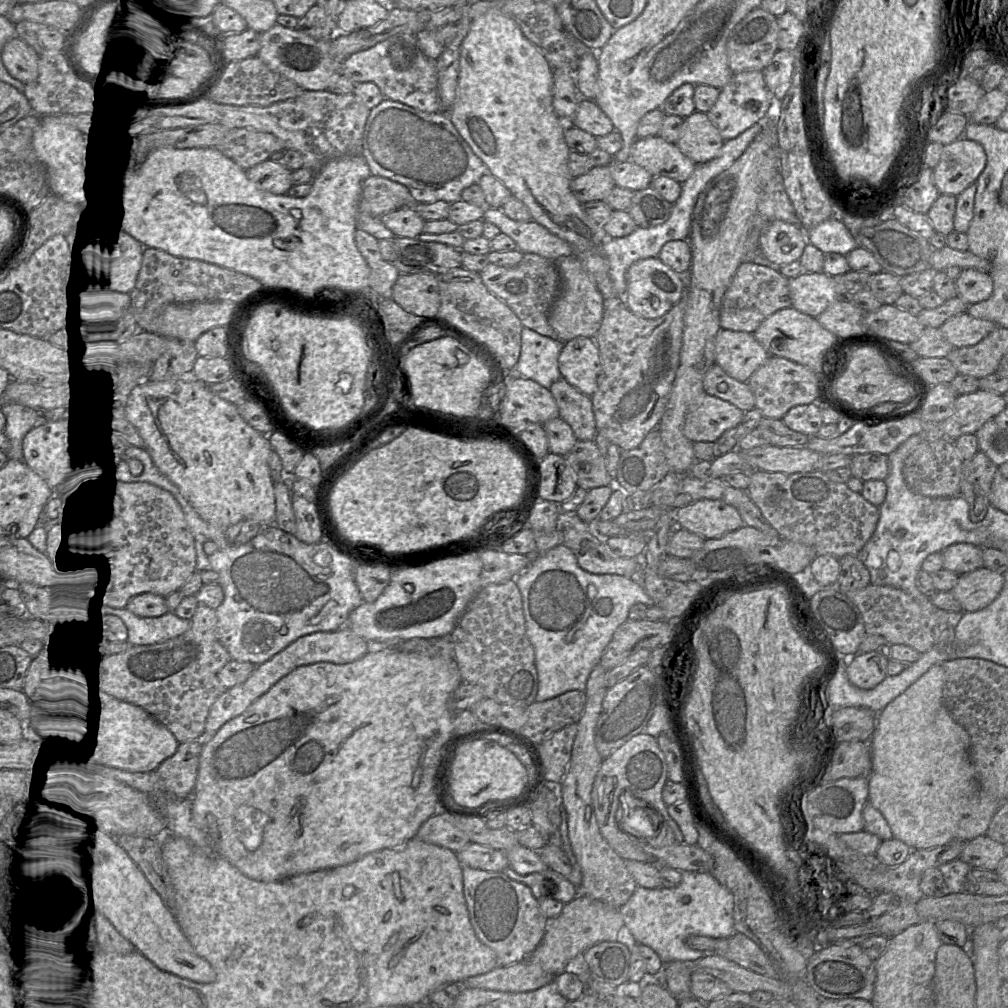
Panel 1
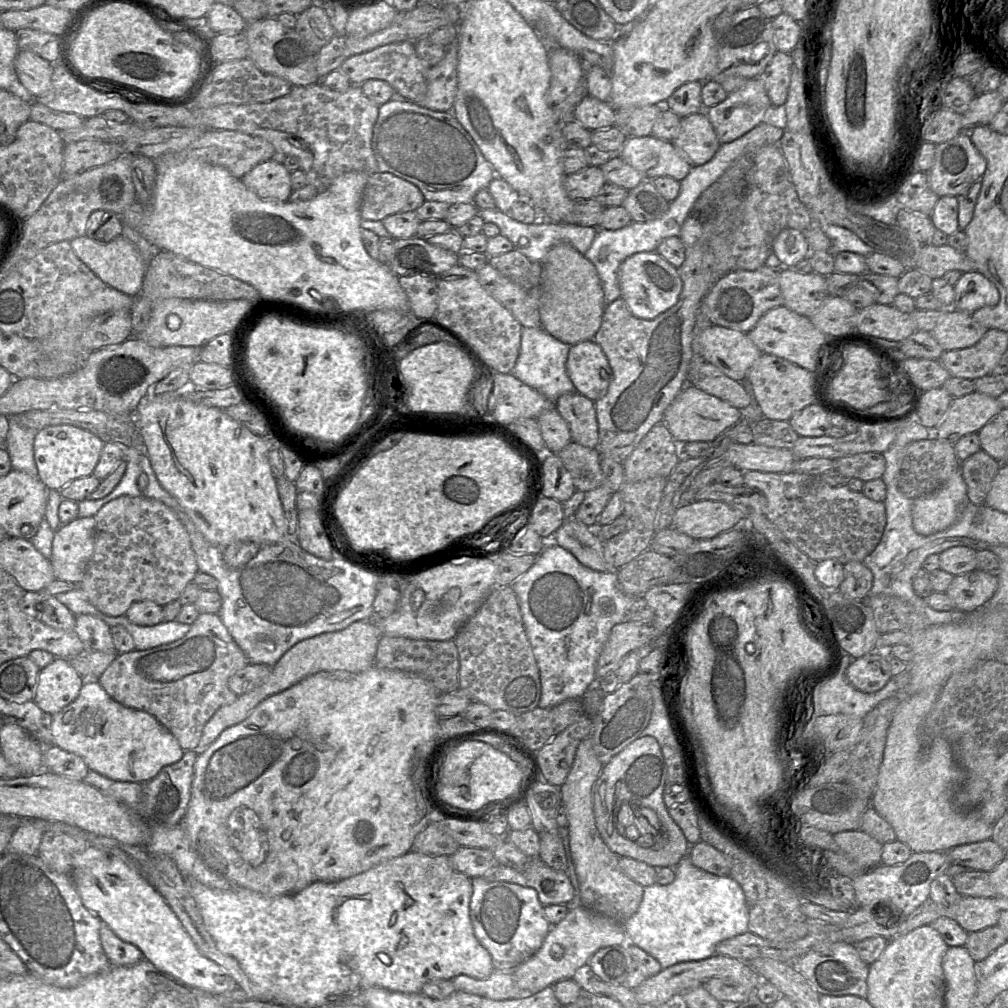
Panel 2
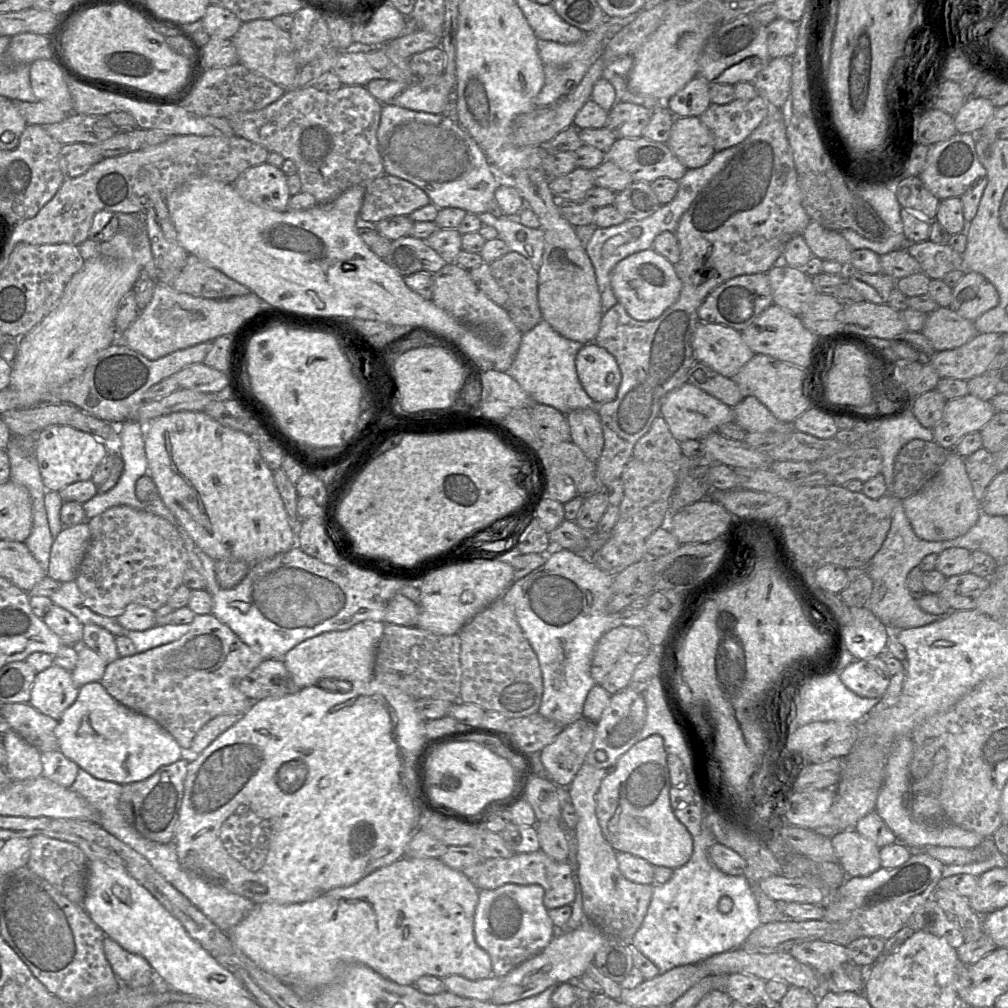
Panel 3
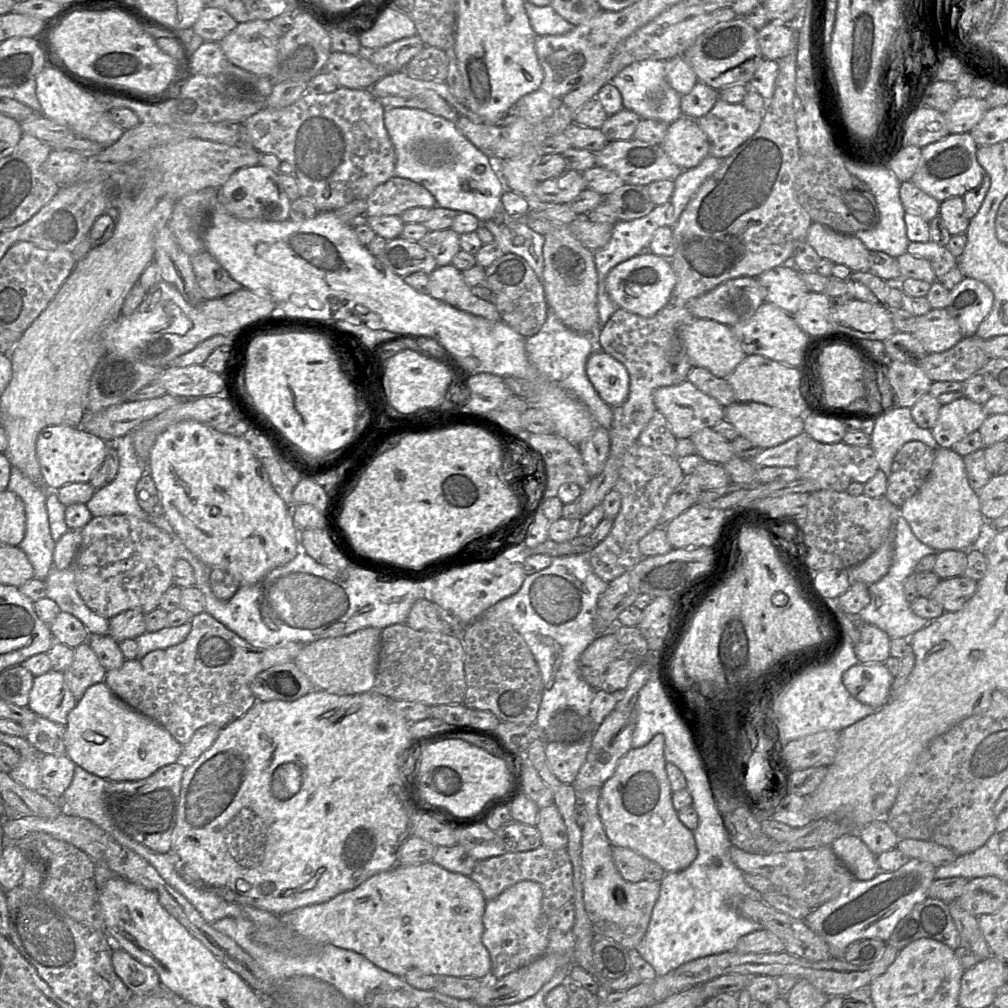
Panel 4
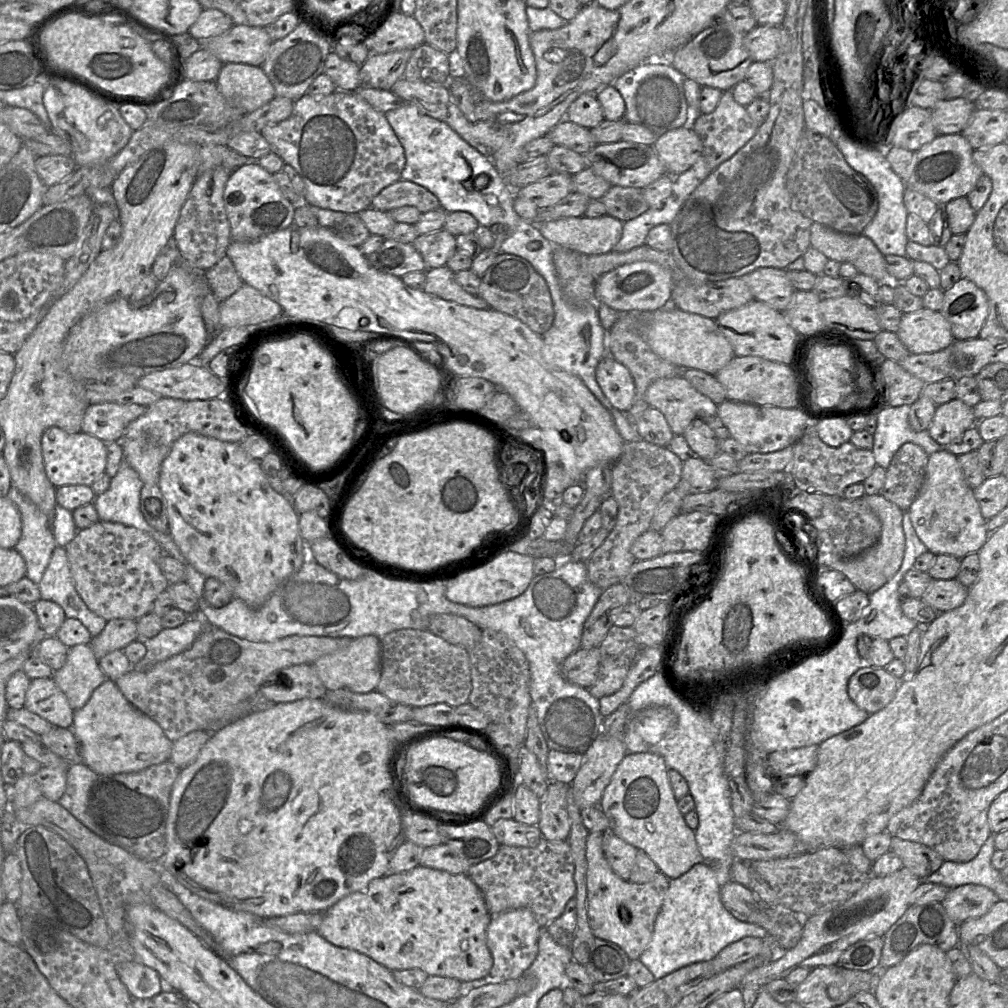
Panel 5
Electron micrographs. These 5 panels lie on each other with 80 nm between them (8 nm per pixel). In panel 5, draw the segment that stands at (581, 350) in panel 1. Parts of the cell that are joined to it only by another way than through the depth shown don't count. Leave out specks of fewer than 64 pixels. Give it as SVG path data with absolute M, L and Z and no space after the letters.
M604 356L596 367L596 381L611 405L628 411L634 401L635 385L629 370L611 356Z

